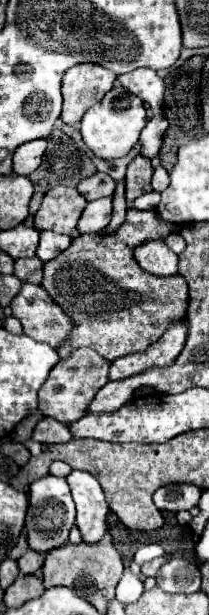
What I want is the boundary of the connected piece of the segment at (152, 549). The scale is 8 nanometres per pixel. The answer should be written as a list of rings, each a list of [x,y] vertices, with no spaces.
[[[141,544],[140,548],[136,550],[133,561],[138,565],[142,565],[149,560],[154,560],[156,556],[162,556],[164,554],[164,548],[160,544]]]

